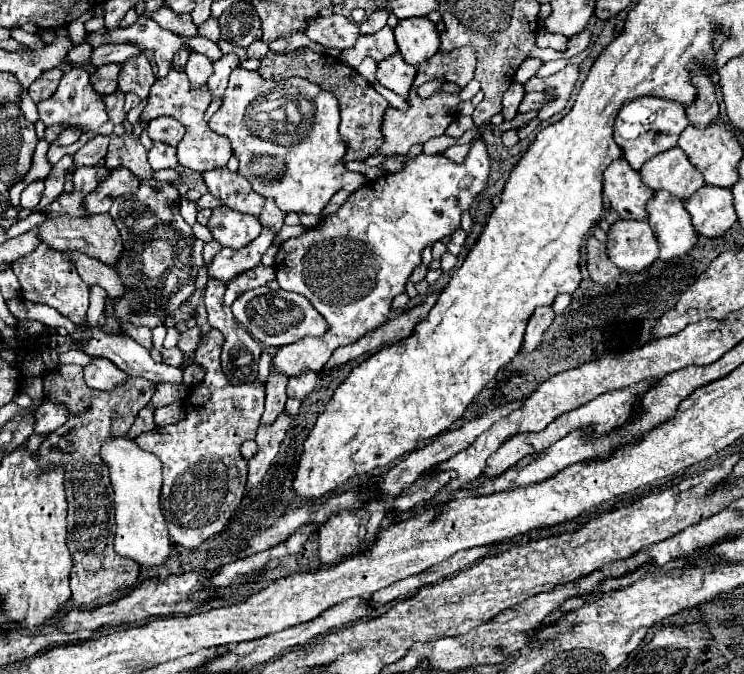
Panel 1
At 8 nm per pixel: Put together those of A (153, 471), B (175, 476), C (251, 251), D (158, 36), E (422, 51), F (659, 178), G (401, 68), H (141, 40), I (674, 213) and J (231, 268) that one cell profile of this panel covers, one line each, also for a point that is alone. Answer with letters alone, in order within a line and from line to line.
A
B
C J
D H
E
F
G
I

